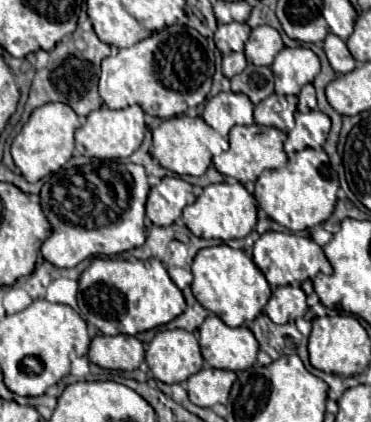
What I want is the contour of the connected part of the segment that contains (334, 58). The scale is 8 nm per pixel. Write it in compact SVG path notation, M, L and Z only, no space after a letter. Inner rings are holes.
M327 34L323 50L327 54L327 60L329 60L331 68L337 74L347 74L355 68L355 60L353 60L351 52L347 50L347 44L341 38L337 38L335 34Z

